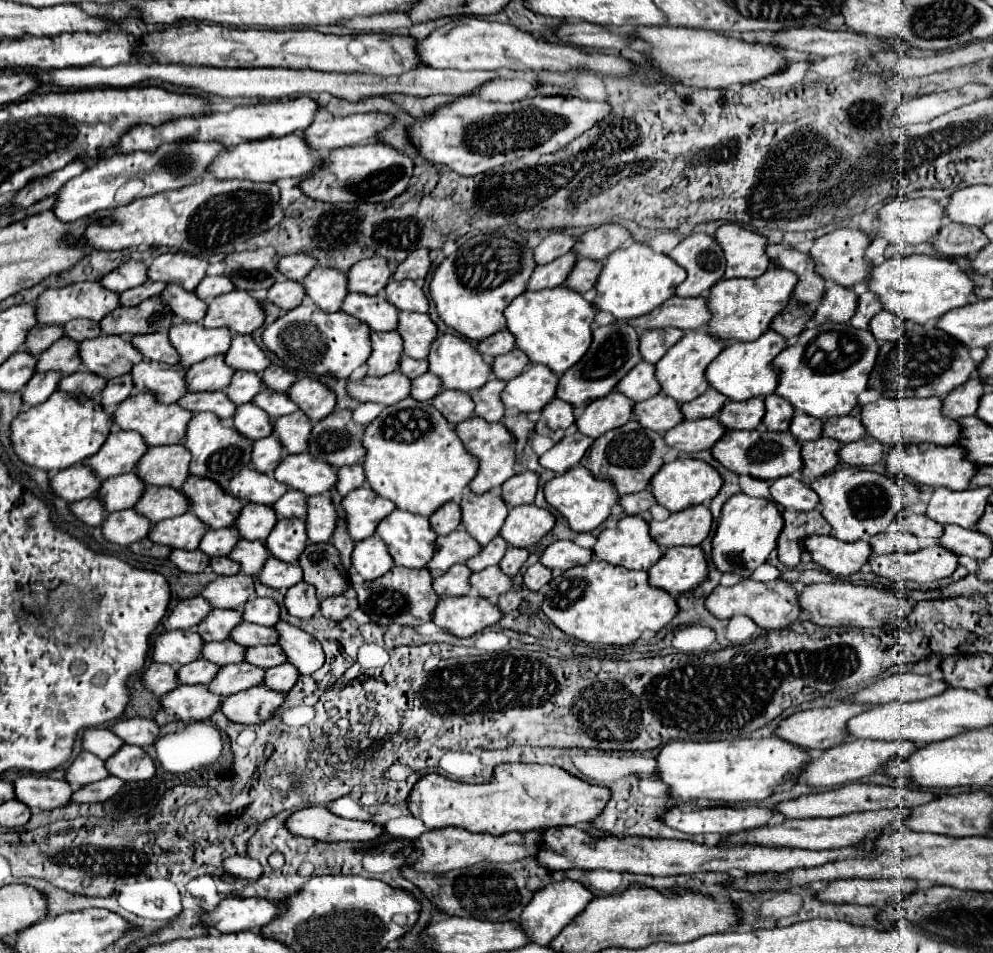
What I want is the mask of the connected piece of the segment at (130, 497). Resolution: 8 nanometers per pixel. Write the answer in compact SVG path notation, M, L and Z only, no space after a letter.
M125 473L119 477L105 479L97 489L97 499L103 503L105 511L121 511L131 509L135 501L139 501L145 485L135 473Z

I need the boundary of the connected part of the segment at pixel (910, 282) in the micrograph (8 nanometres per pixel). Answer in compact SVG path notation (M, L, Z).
M937 255L891 257L871 271L867 287L873 295L877 295L885 311L903 317L903 321L913 321L919 325L939 319L955 307L967 305L969 295L973 293L973 281L967 277L967 273L959 269L953 261Z

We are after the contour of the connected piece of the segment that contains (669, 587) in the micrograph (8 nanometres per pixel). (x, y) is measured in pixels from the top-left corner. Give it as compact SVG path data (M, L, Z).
M675 547L675 549L667 549L663 557L647 571L647 575L649 575L651 587L665 589L669 595L675 597L707 579L707 561L701 547Z

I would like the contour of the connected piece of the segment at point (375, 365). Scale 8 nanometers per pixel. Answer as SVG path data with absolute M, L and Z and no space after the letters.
M397 331L371 333L371 357L367 359L367 375L381 377L397 369L403 349L403 339Z

